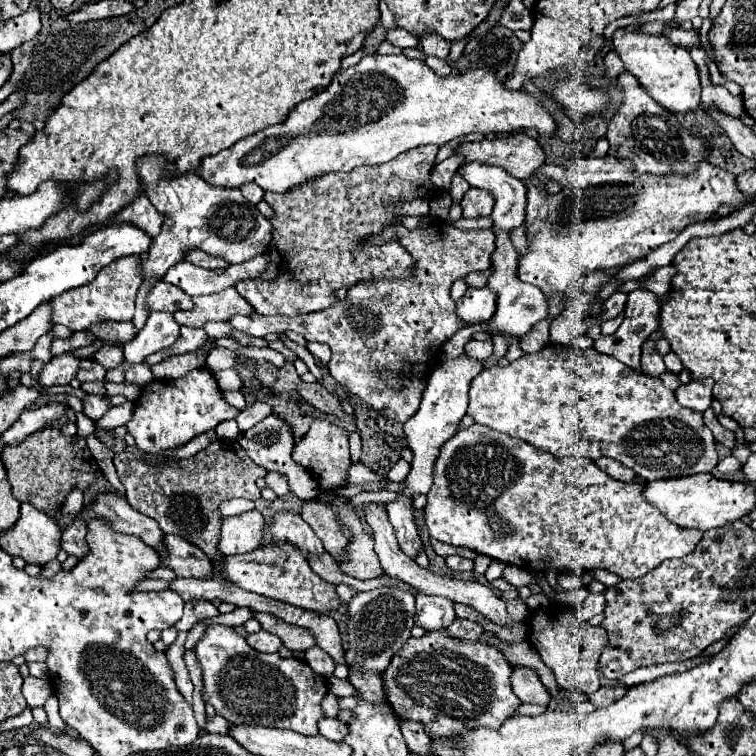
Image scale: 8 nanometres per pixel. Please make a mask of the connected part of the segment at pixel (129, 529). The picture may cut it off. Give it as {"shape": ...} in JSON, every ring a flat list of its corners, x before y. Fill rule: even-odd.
{"shape":[[101,494,97,496,97,502,91,508,83,508,79,514,79,518,85,518,85,522,97,516,109,520,113,530,117,532,141,536,145,544,161,552,161,556,167,556,165,534,161,532,159,524,153,518,133,510,125,498,115,496,115,494]]}

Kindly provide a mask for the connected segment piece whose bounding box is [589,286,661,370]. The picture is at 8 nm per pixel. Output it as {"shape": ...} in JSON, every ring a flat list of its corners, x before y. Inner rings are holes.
{"shape":[[639,286,637,290,629,292,629,300,627,300,627,316,623,320,623,324,619,326,619,330,611,336,603,336,599,332,599,326,591,328,589,330,589,336,595,340,595,348,603,354,609,354,613,358,617,358,619,362,627,364,629,368,633,370,641,370,641,344,643,340,647,340,653,332,657,332,659,328,659,312,661,312,661,306,659,306,659,298,657,294,653,294,651,290]]}

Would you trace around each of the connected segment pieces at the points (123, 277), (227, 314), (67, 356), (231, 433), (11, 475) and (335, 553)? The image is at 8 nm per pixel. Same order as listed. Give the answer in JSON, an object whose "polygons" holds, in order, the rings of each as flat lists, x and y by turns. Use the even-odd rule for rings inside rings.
{"polygons":[[[125,256,121,260,115,260,107,268,103,268,91,284,85,284,85,286,79,286,79,288,67,290,65,294,55,296,49,302,51,306,55,306,55,324,63,324,71,332,77,332,103,320,115,320,115,322,133,320,135,296,141,286,139,262,141,262,139,256]],[[225,288,209,296,195,296,193,302,193,310,177,310,173,314,181,326,201,328,209,320,229,320,235,314,249,316,253,312,253,306,235,288]],[[65,352,61,356,55,356,51,358,39,378,37,378,37,384,41,386,67,386,79,372,79,362,81,358,73,356,73,352]],[[225,420,225,422,221,422,221,424,215,428,215,432,217,432,219,438,231,438,231,440,235,440,235,438,239,436,239,428,237,428,237,422,235,422,235,420]],[[47,426,35,432,17,446,3,446,1,458,7,470,7,478,13,486,13,496,19,502,33,504,37,510,49,516,55,516,59,512,67,494,73,488,85,492,95,482,95,474,99,470,93,454,85,444,85,438,63,436,61,430,55,426]],[[319,498,307,500,301,506,301,518,311,524,311,528,315,530,315,534,321,538,325,550,335,560,339,560,341,552,345,550,345,546,349,544,349,540,345,538,339,522,335,518,335,512,333,512,331,504,327,504,327,502,319,500]]]}

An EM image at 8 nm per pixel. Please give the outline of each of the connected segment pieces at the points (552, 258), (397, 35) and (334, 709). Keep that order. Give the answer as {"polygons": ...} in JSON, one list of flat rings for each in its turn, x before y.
{"polygons":[[[611,160,611,166,605,166,601,172,601,184,575,190,573,186,565,186,557,194,547,194,545,190,527,184,527,238,529,238,529,252,519,262,519,278,523,282,535,284,543,294,553,294,569,288,573,280,577,280,585,272,607,270,625,262,633,262,645,258,649,252,659,248,665,242,671,242,693,222,705,222,713,218,713,212,721,204,733,204,743,208,743,196,737,192,737,184,733,174,709,164,701,162,697,172,689,176,637,176,629,164,629,160]],[[397,28,397,30,387,32,387,40,393,46,399,46,399,48,415,48,415,46,419,46,419,38,413,36,411,32,407,32,405,28]],[[331,692,323,698,323,704,321,706,323,706,323,712,325,712,327,718,337,718,337,714,341,710,339,708,339,698,335,694,331,694]]]}

